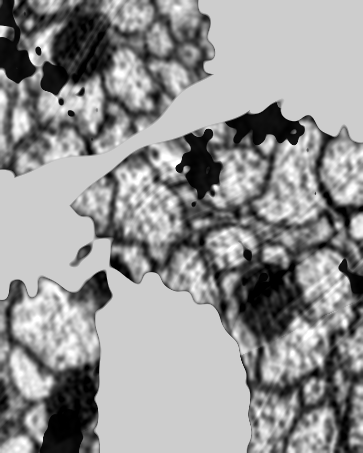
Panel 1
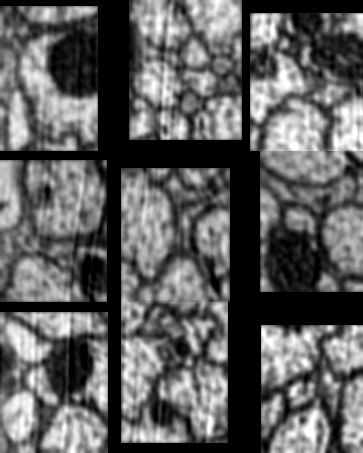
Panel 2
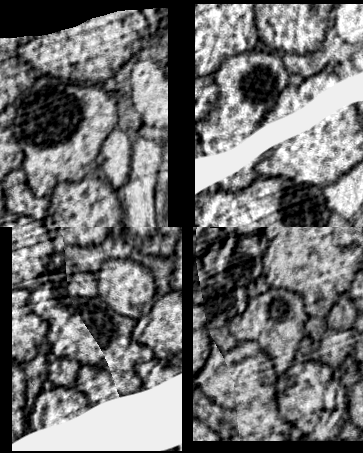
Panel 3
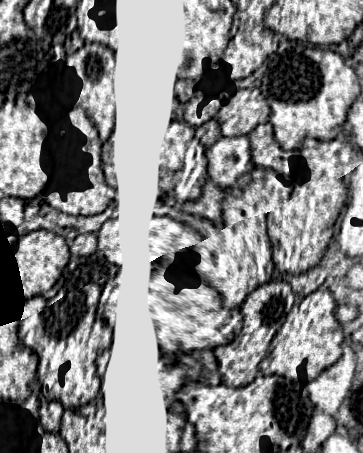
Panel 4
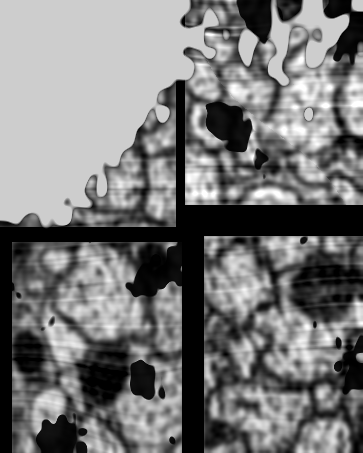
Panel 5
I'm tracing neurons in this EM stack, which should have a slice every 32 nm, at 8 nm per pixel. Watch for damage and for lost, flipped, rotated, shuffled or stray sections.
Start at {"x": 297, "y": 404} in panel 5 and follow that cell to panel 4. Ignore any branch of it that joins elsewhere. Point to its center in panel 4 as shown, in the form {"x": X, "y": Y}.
{"x": 91, "y": 440}

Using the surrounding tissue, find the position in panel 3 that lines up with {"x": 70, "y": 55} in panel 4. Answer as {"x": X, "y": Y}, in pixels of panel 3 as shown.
{"x": 253, "y": 298}

